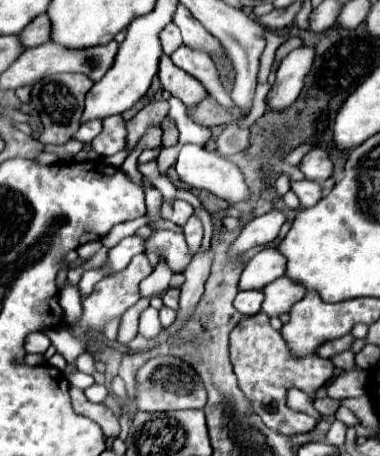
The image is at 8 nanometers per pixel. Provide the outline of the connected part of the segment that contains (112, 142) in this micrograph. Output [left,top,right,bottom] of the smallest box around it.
[92,115,126,157]

